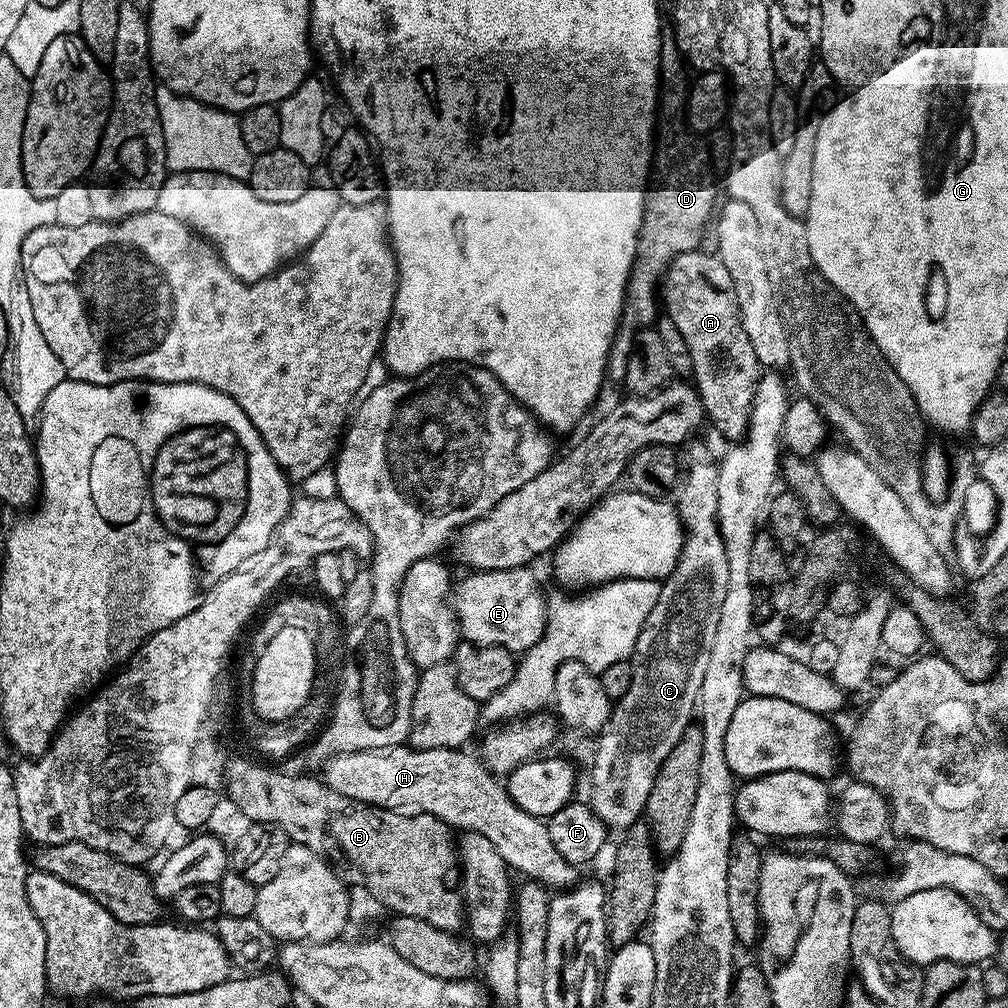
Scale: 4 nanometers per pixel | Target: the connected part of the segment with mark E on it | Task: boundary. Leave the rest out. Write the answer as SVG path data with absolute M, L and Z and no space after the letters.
M531 567L511 568L510 570L490 570L467 573L465 580L458 579L450 593L451 609L459 624L459 635L465 641L479 644L482 647L504 647L513 654L523 654L539 644L544 637L544 629L548 627L548 605L546 592L540 589L540 580L532 573Z

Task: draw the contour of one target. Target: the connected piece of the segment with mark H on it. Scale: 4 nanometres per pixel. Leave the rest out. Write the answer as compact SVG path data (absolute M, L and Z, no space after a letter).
M401 746L399 748L371 748L365 752L343 752L340 756L334 756L331 760L327 761L323 765L324 773L322 773L322 779L324 783L330 786L330 790L338 790L338 794L342 794L346 798L351 800L357 800L363 804L373 804L376 808L391 808L393 810L415 810L416 812L425 812L430 814L434 818L441 820L443 824L448 825L453 830L461 830L465 832L477 832L482 834L482 838L490 838L490 843L494 846L494 850L498 850L498 854L502 854L502 858L508 864L509 869L515 870L516 868L520 872L525 872L529 881L542 884L549 890L565 890L571 888L577 883L578 872L577 865L571 864L566 858L562 856L555 849L554 844L550 840L550 834L548 833L547 823L541 817L532 816L526 810L519 808L517 804L513 802L508 793L507 787L493 773L489 772L484 767L483 763L475 755L474 757L468 753L468 750L461 750L458 748L439 748L438 750L418 750L411 746Z

